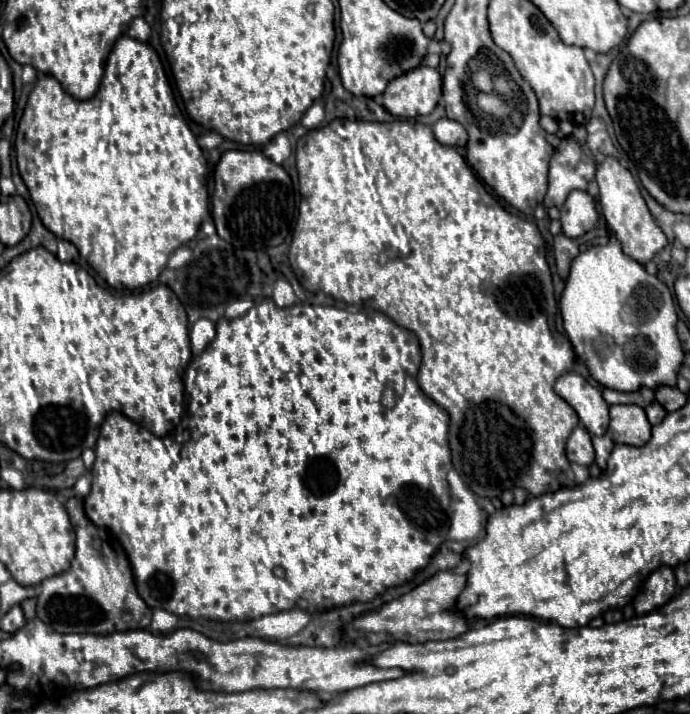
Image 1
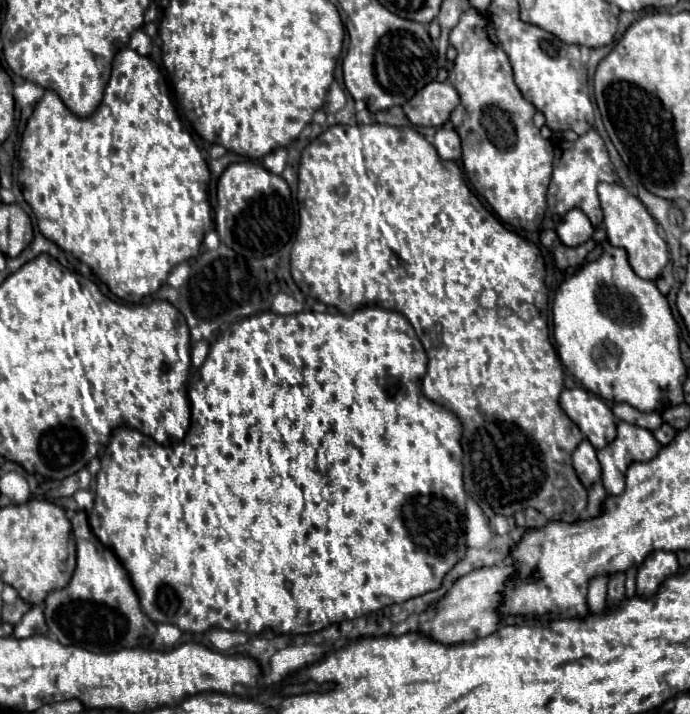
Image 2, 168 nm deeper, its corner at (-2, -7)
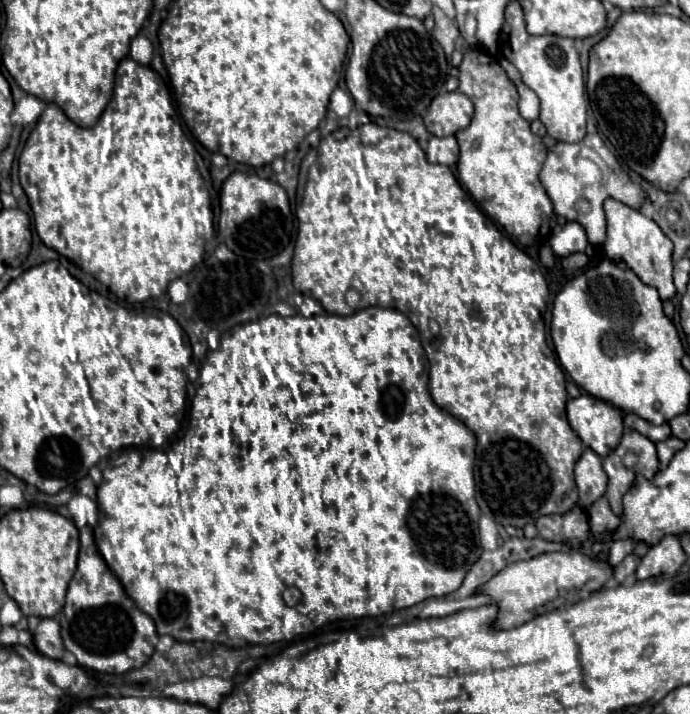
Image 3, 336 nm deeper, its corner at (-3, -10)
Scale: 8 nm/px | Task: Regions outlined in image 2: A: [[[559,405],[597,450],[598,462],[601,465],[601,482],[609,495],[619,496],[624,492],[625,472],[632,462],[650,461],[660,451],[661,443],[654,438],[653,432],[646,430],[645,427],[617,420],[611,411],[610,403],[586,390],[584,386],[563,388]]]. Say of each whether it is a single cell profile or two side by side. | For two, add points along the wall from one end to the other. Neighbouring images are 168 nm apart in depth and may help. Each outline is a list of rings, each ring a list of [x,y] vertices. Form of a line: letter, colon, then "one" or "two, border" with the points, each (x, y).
A: two, border (617, 420), (614, 438), (597, 450)

